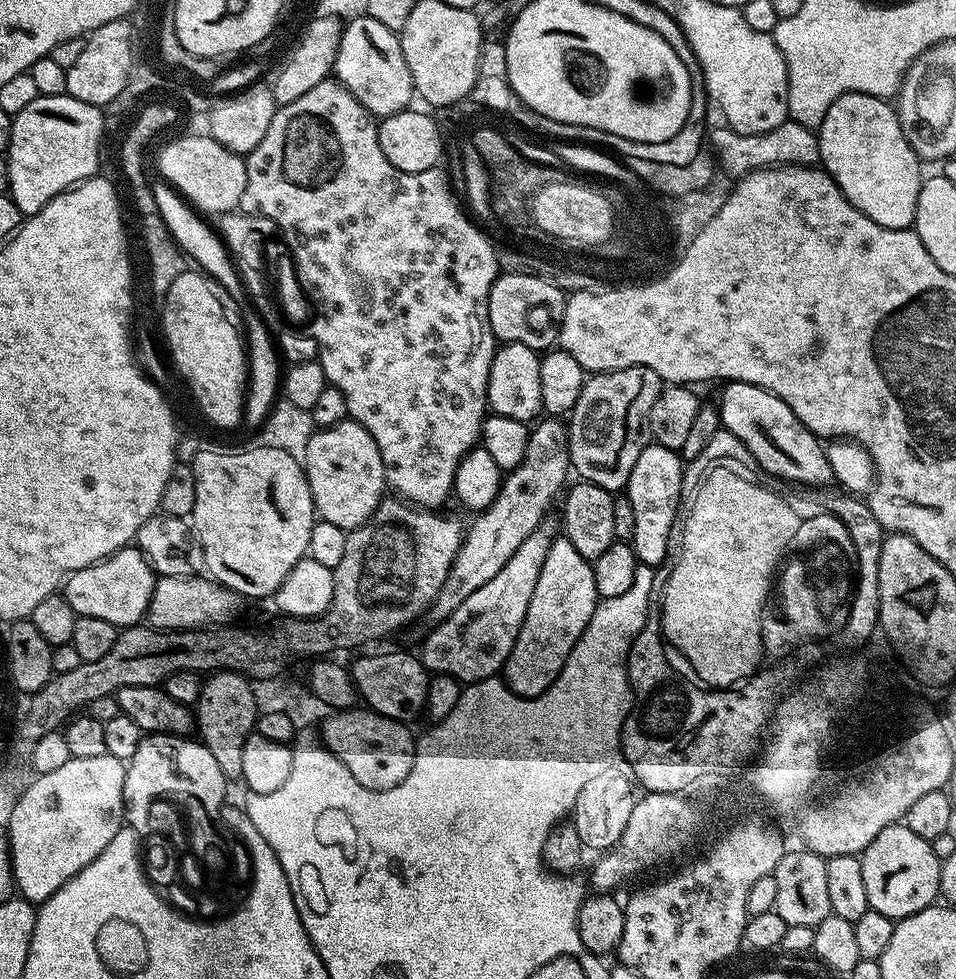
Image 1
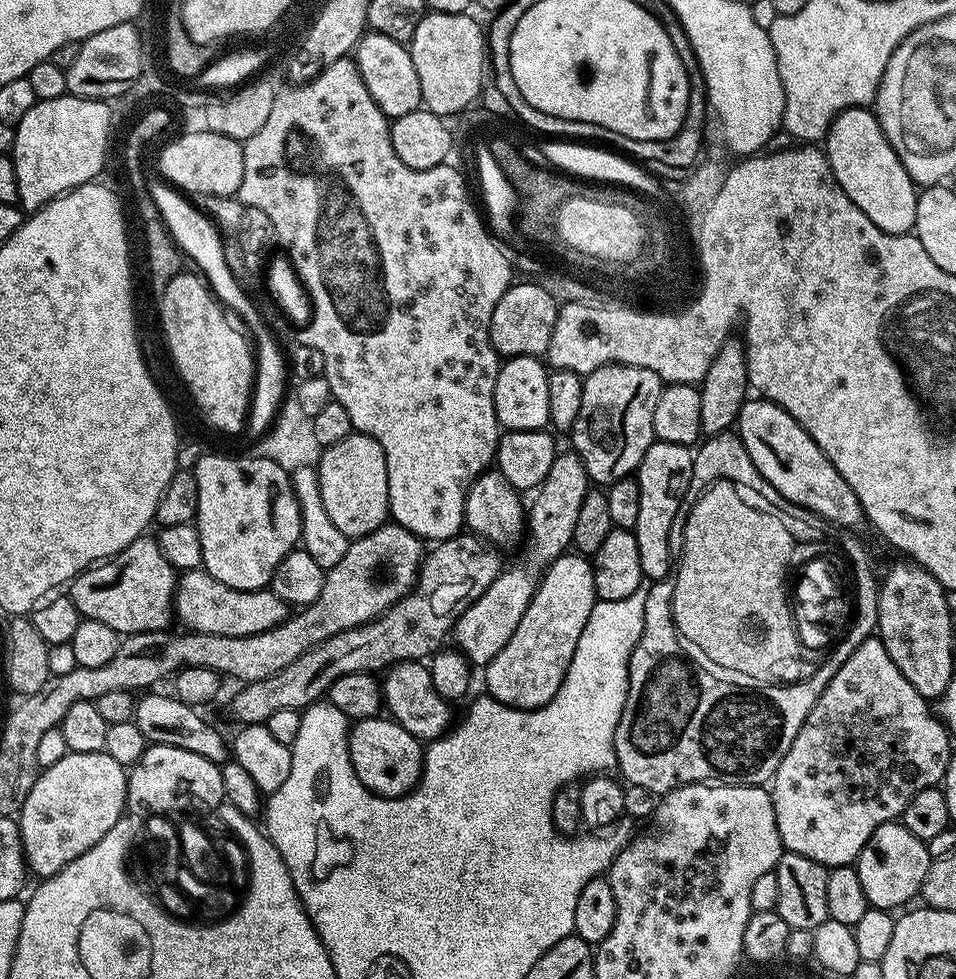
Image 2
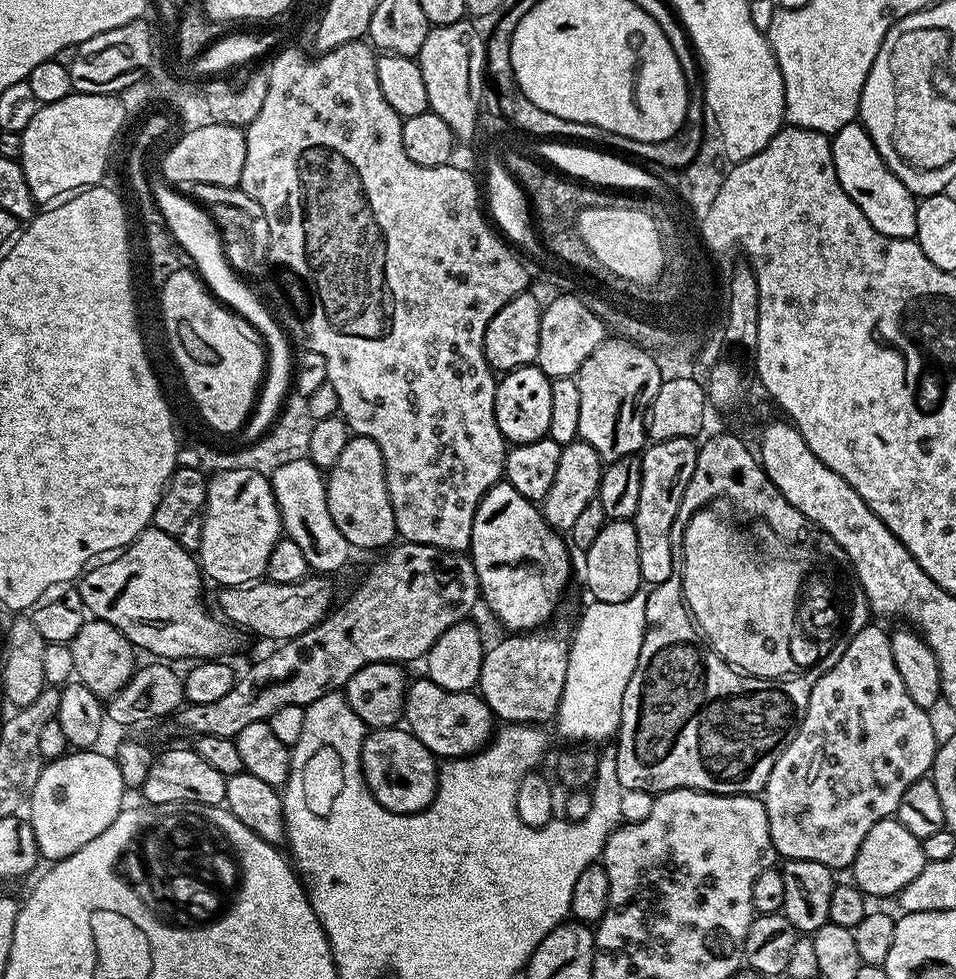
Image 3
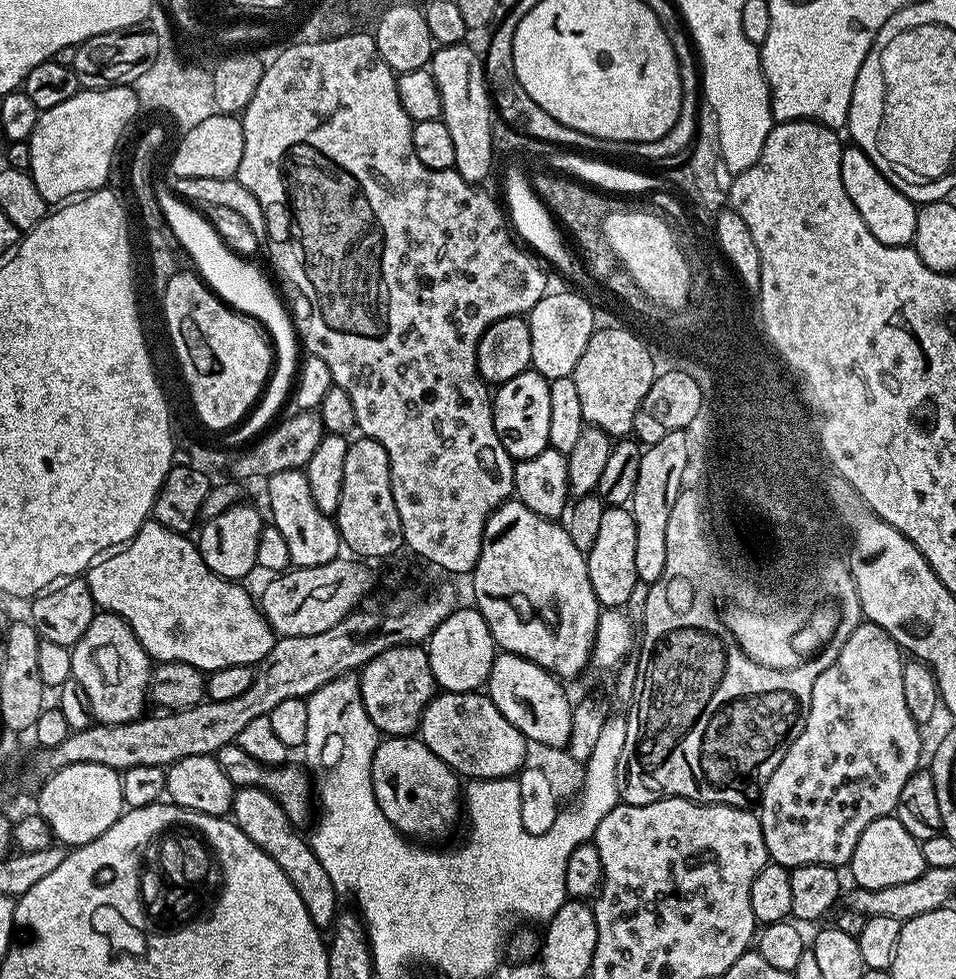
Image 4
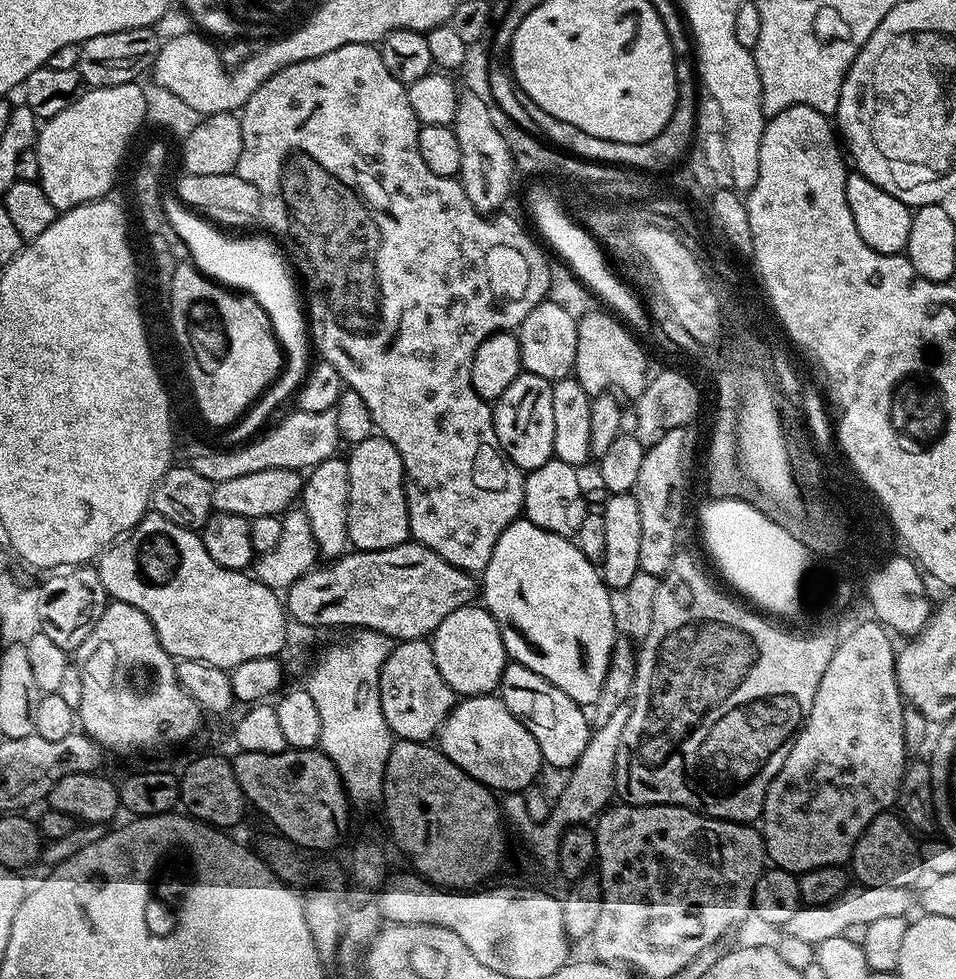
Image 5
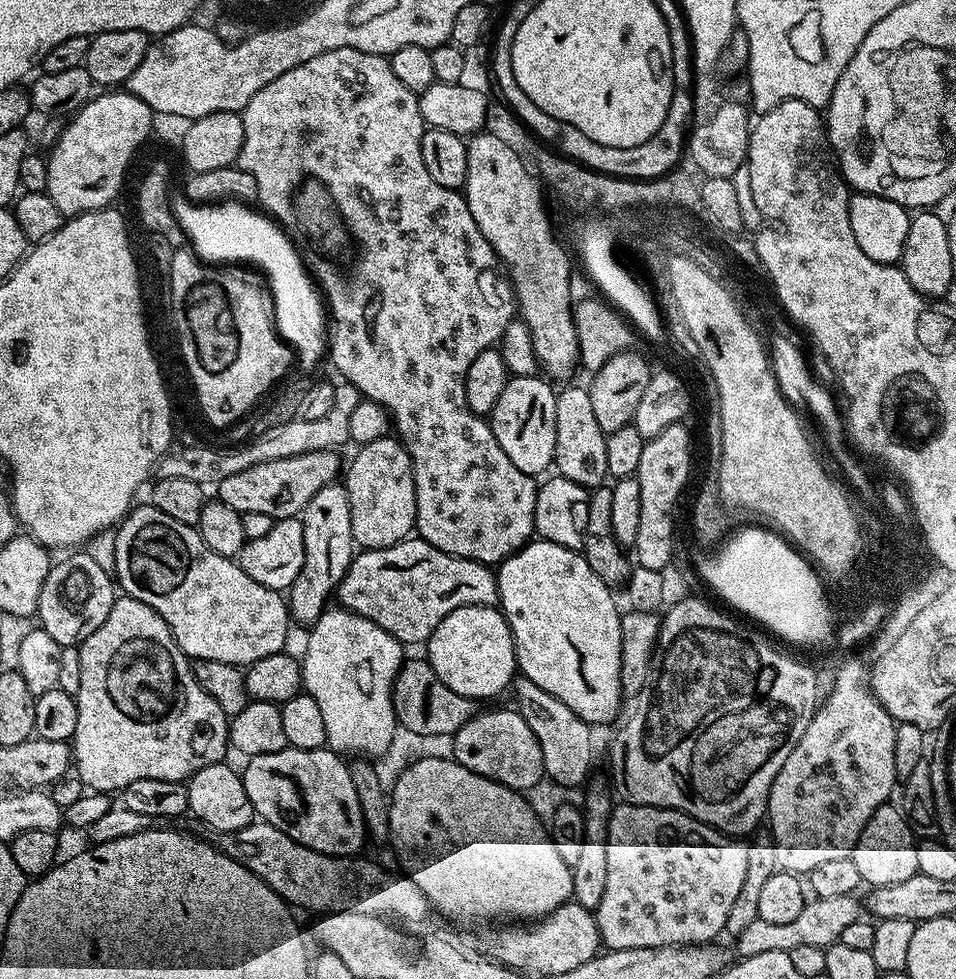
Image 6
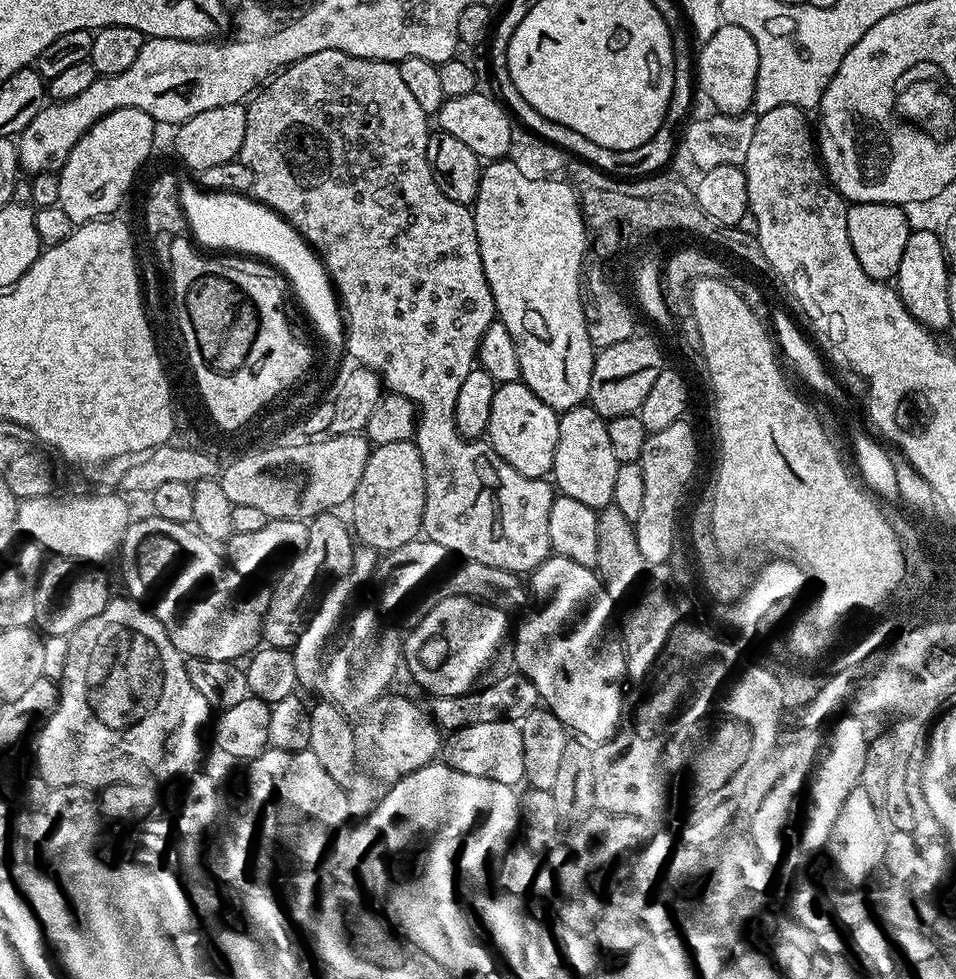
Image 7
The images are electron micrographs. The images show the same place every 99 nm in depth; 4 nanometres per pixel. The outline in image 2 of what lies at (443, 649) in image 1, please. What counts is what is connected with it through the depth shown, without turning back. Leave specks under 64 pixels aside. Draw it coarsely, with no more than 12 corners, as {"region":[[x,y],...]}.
{"region":[[556,455],[527,505],[528,545],[456,619],[469,665],[510,642],[540,577],[572,548],[590,481]]}

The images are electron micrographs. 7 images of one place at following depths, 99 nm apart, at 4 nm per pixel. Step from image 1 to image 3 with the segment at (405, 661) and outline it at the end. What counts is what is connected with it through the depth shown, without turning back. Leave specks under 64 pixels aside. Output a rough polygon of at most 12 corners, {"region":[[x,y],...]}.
{"region":[[409,683],[402,716],[437,758],[488,747],[494,717],[475,691]]}

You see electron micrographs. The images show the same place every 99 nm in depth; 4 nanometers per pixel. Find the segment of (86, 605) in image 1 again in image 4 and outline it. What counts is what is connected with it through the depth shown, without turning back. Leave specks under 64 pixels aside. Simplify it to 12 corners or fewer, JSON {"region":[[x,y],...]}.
{"region":[[145,520],[86,579],[153,661],[259,665],[276,633],[185,533]]}

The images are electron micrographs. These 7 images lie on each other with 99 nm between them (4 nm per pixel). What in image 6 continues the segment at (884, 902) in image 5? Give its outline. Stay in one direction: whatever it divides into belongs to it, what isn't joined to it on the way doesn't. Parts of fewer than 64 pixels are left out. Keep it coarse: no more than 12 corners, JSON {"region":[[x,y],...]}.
{"region":[[855,895],[809,899],[778,926],[756,919],[734,940],[741,957],[839,941],[861,919]]}

